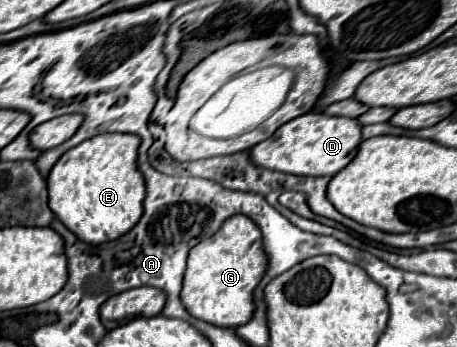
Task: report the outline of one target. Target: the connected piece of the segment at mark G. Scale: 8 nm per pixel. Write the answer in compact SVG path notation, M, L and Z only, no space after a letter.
M231 215L223 227L197 243L187 257L181 301L187 311L219 327L245 325L255 311L253 291L267 269L267 255L259 227L247 215Z

